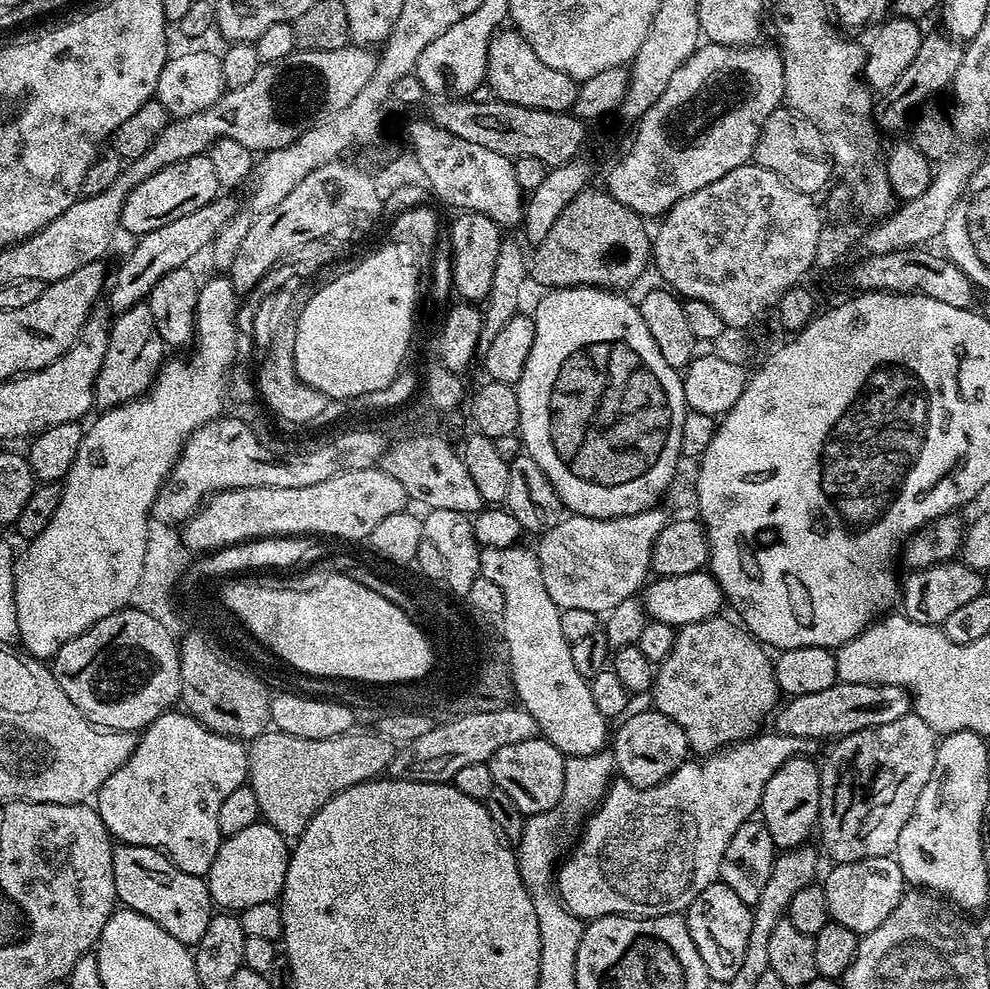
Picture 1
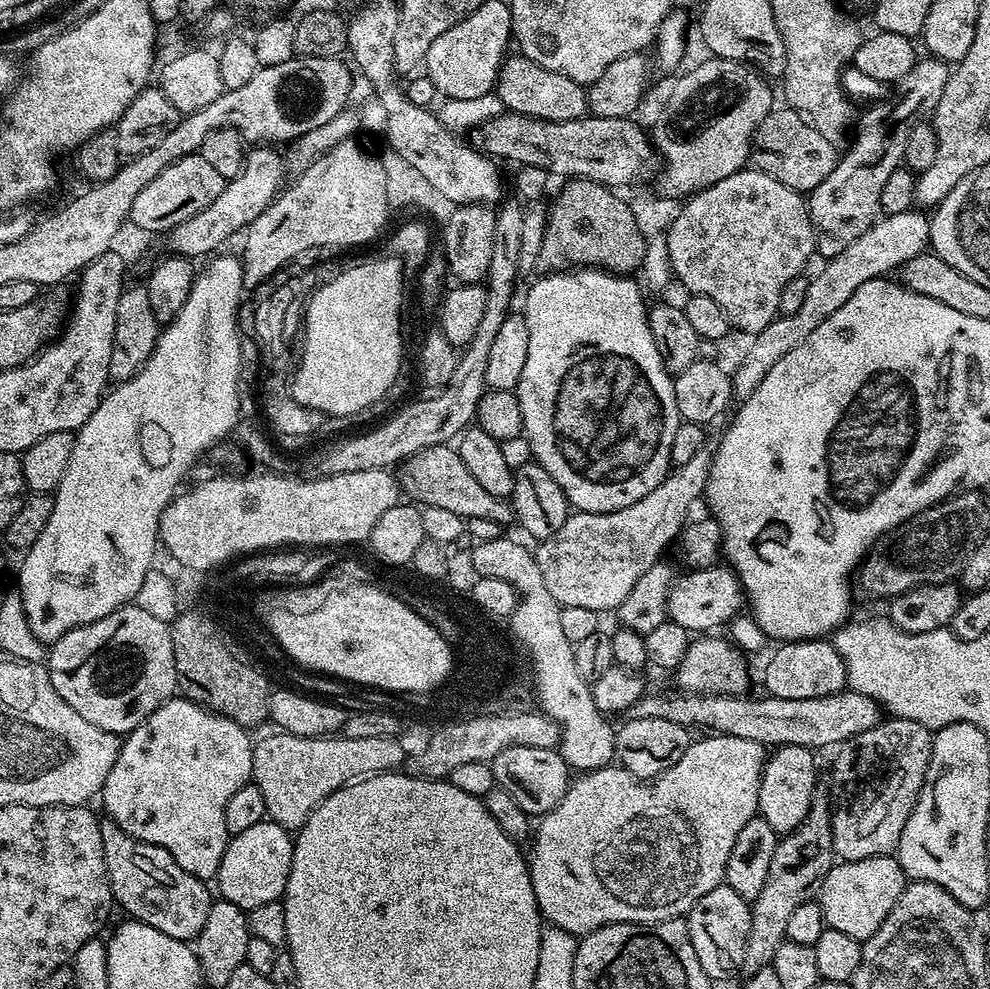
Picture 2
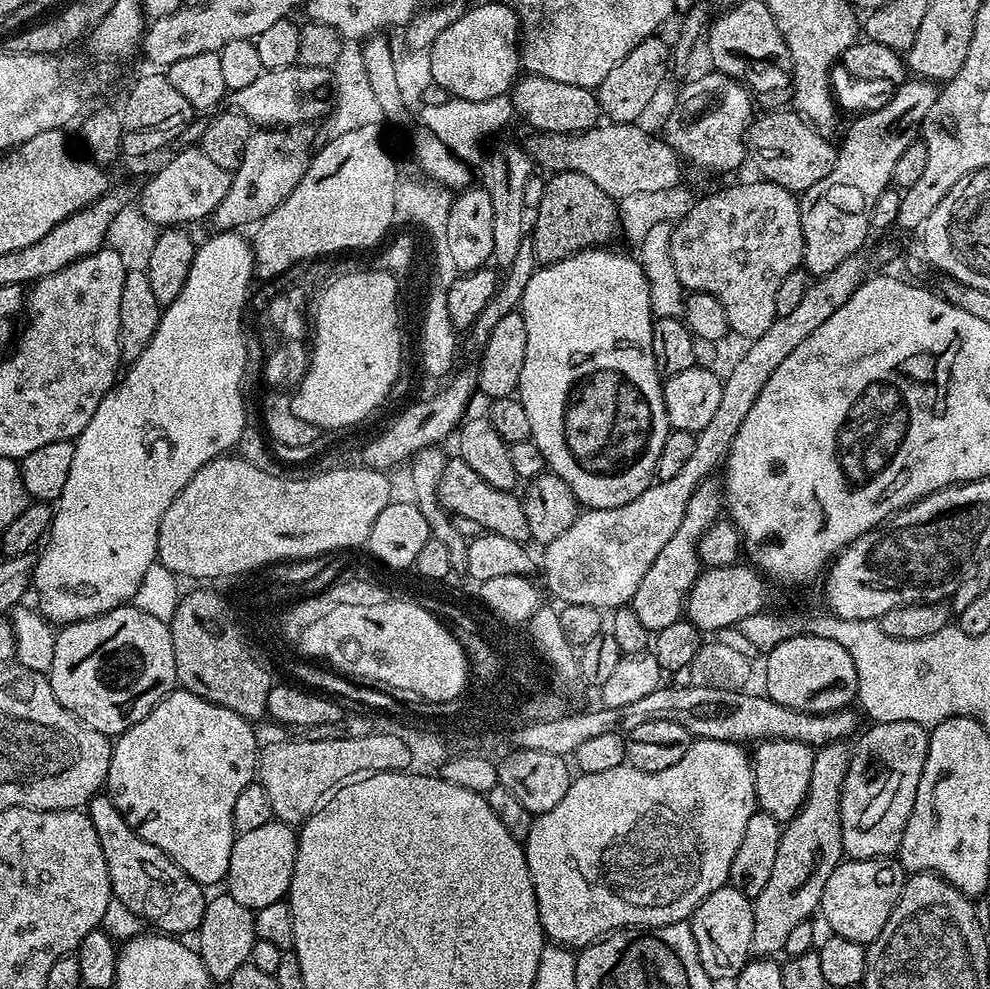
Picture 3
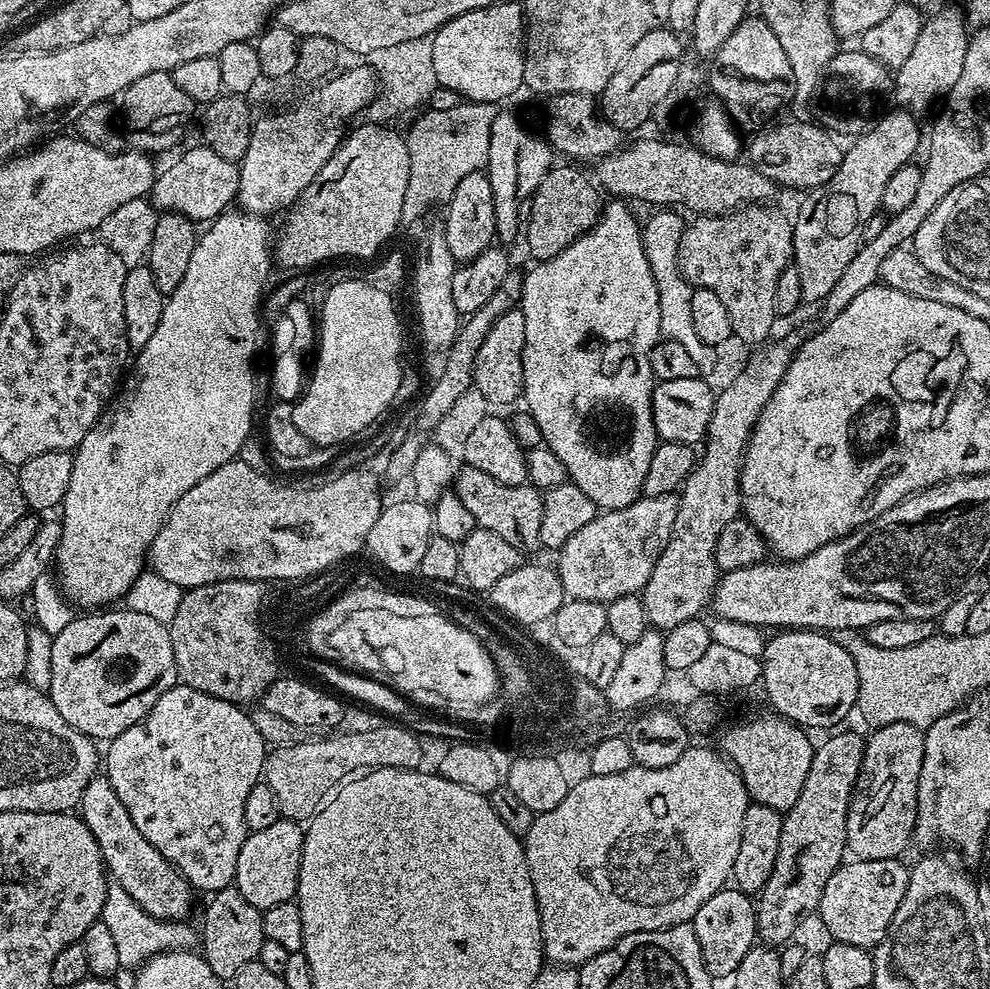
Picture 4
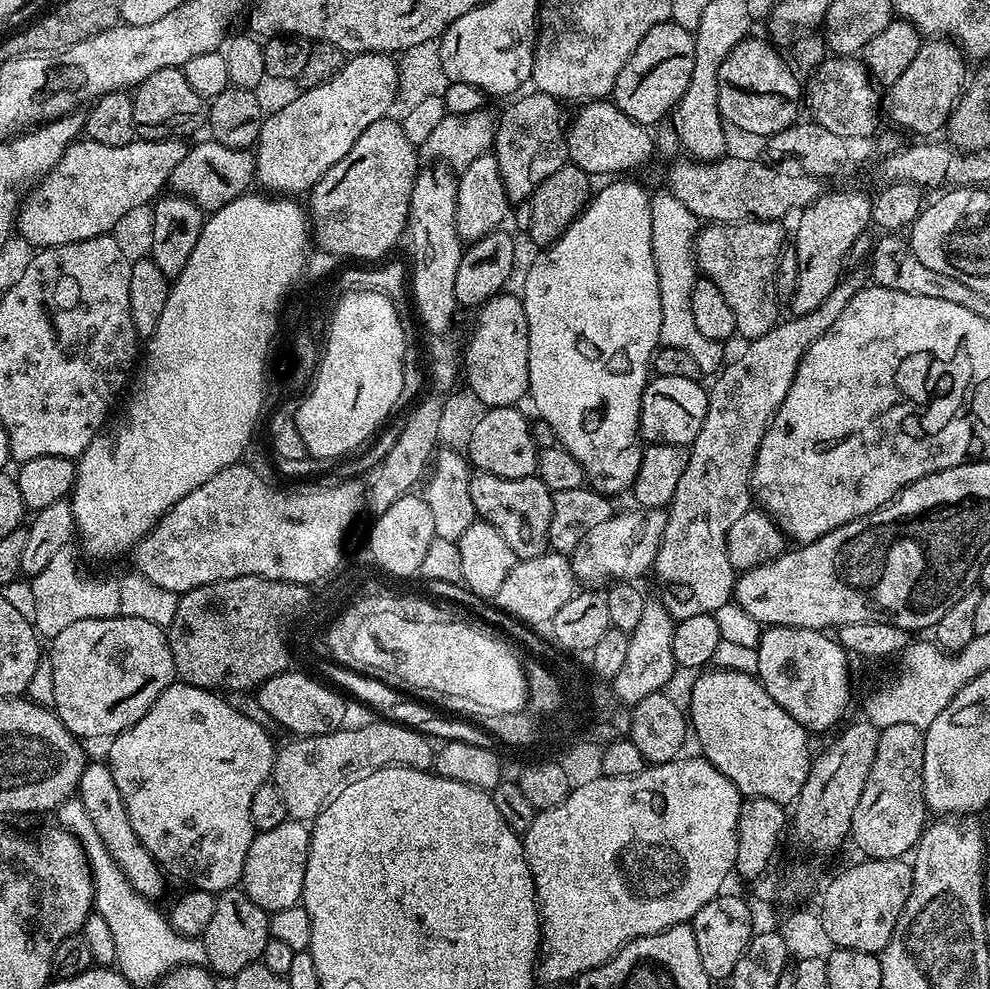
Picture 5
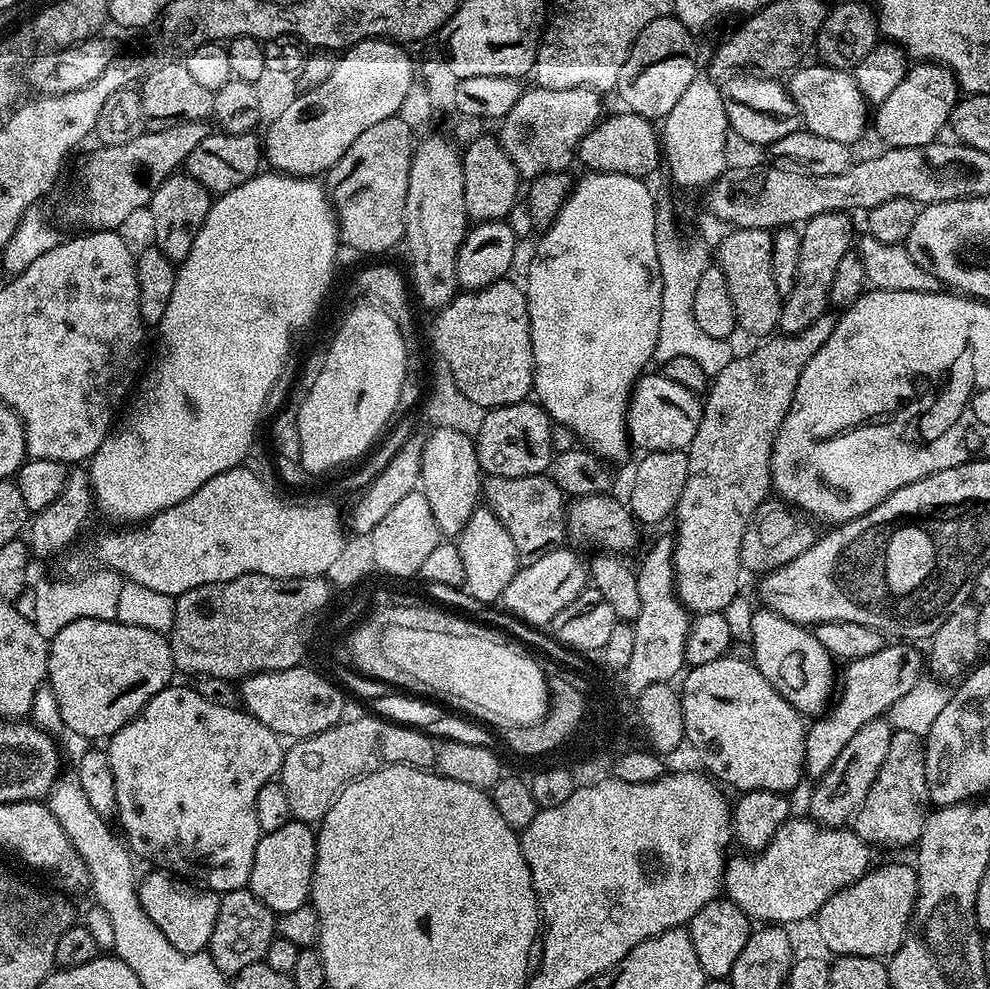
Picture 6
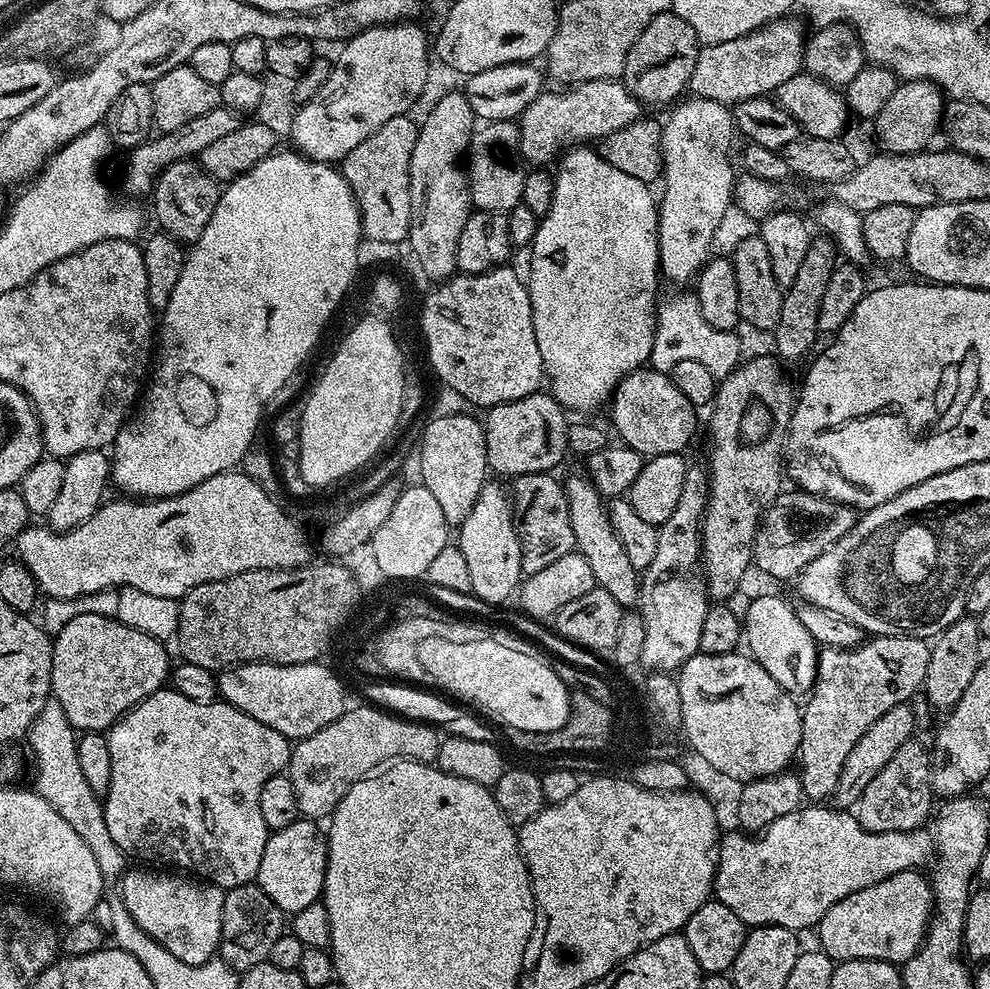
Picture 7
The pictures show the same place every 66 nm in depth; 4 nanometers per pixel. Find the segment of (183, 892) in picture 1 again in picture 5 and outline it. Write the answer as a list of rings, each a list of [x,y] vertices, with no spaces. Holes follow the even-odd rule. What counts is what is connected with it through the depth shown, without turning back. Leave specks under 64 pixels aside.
[[[103,759],[96,760],[93,764],[92,761],[85,763],[78,789],[78,799],[82,802],[82,806],[86,806],[86,814],[94,830],[98,830],[102,842],[106,842],[106,850],[110,850],[110,858],[118,862],[130,886],[134,886],[134,890],[138,890],[138,894],[142,894],[147,900],[159,901],[159,896],[164,892],[165,873],[156,859],[140,845],[138,834],[134,834],[134,826],[130,826],[130,814],[126,814],[122,794],[118,794],[118,786],[114,782],[112,767]]]

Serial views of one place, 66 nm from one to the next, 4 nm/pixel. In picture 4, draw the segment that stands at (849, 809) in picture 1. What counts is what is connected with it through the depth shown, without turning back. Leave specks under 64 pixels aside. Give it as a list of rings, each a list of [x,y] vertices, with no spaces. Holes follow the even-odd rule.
[[[890,722],[871,735],[864,742],[862,766],[848,807],[848,852],[858,860],[894,860],[905,855],[916,835],[924,732],[913,724]]]

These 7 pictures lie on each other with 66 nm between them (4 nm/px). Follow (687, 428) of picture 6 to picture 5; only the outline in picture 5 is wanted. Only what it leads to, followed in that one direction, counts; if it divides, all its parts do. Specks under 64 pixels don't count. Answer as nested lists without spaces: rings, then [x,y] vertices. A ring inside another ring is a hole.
[[[653,375],[640,399],[640,435],[648,444],[690,446],[702,430],[708,409],[708,394],[700,380]]]

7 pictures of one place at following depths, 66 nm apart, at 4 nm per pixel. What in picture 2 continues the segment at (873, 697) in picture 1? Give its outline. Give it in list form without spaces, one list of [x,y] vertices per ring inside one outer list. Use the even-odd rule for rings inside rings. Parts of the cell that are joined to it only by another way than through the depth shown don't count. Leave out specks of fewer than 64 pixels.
[[[671,690],[672,692],[656,692],[645,694],[641,700],[634,702],[634,706],[626,714],[627,719],[636,718],[666,718],[670,722],[678,722],[683,728],[695,730],[695,728],[708,728],[709,733],[721,736],[733,736],[734,738],[750,738],[754,742],[765,746],[802,746],[819,750],[839,746],[854,739],[858,734],[870,730],[879,724],[882,719],[880,703],[861,692],[845,690],[835,692],[822,698],[778,698],[767,694],[761,695],[761,700],[751,700],[751,695],[739,696],[710,696],[707,694],[689,694],[683,690]]]

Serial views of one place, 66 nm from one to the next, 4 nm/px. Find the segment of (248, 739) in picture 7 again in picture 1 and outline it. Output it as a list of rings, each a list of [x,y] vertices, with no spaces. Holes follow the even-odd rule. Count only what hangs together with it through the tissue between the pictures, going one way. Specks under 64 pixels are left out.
[[[183,710],[162,713],[139,733],[134,754],[97,790],[94,807],[113,841],[157,848],[186,874],[207,877],[220,849],[218,809],[233,790],[245,787],[248,779],[248,748],[245,741],[223,736],[202,726]]]

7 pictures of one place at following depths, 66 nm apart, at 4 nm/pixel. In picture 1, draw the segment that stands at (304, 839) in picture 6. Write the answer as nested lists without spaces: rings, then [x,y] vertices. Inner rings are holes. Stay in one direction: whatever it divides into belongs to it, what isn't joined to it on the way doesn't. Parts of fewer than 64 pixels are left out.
[[[258,822],[254,826],[246,826],[246,830],[233,836],[225,836],[220,841],[220,849],[214,858],[214,866],[210,866],[206,883],[210,890],[210,898],[217,909],[227,910],[232,914],[245,912],[250,906],[259,906],[262,902],[276,900],[286,882],[286,870],[290,855],[289,841],[274,826]]]

